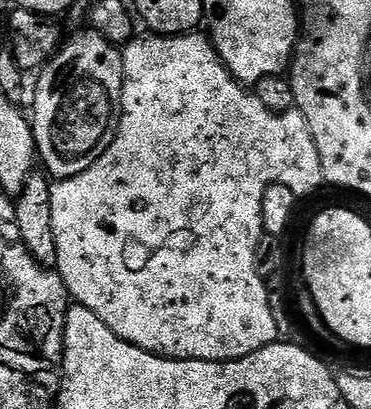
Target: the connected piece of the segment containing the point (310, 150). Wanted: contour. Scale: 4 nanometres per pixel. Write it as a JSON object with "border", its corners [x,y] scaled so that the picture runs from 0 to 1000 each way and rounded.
{"border":[[[391,86],[377,90],[375,98],[356,100],[358,95],[353,95],[337,110],[342,117],[332,115],[326,120],[329,232],[323,237],[323,281],[315,286],[313,311],[294,335],[291,350],[278,359],[270,386],[259,396],[248,396],[248,406],[237,406],[237,416],[226,416],[226,425],[205,425],[181,440],[159,440],[140,457],[140,562],[151,572],[151,631],[156,633],[151,663],[164,675],[173,699],[199,743],[213,743],[237,758],[248,758],[248,768],[259,768],[259,778],[270,778],[270,787],[280,787],[280,797],[291,797],[291,807],[302,807],[302,817],[313,817],[334,836],[345,836],[377,856],[407,861],[423,870],[439,870],[456,880],[547,880],[550,885],[644,880],[668,866],[690,866],[690,856],[736,841],[752,829],[749,809],[744,807],[744,778],[733,778],[733,748],[728,746],[730,707],[717,707],[725,704],[720,687],[706,685],[701,670],[690,670],[690,611],[695,609],[695,594],[706,589],[712,575],[706,562],[706,487],[712,484],[712,465],[722,465],[722,455],[752,450],[755,455],[776,455],[776,465],[787,465],[795,482],[814,484],[814,479],[830,477],[833,469],[852,467],[857,457],[871,457],[873,443],[868,438],[868,408],[863,406],[863,377],[852,367],[852,347],[830,318],[830,298],[819,289],[819,279],[801,269],[779,274],[733,274],[722,269],[712,259],[712,249],[701,249],[701,240],[685,235],[682,222],[666,220],[631,193],[625,178],[609,166],[606,152],[588,139],[588,125],[553,86]]]}

